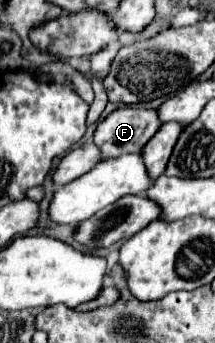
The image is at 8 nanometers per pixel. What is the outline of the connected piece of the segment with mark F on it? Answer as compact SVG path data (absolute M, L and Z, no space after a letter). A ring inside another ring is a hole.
M117 108L97 122L93 142L105 160L123 154L139 154L139 148L147 144L159 126L157 110Z

